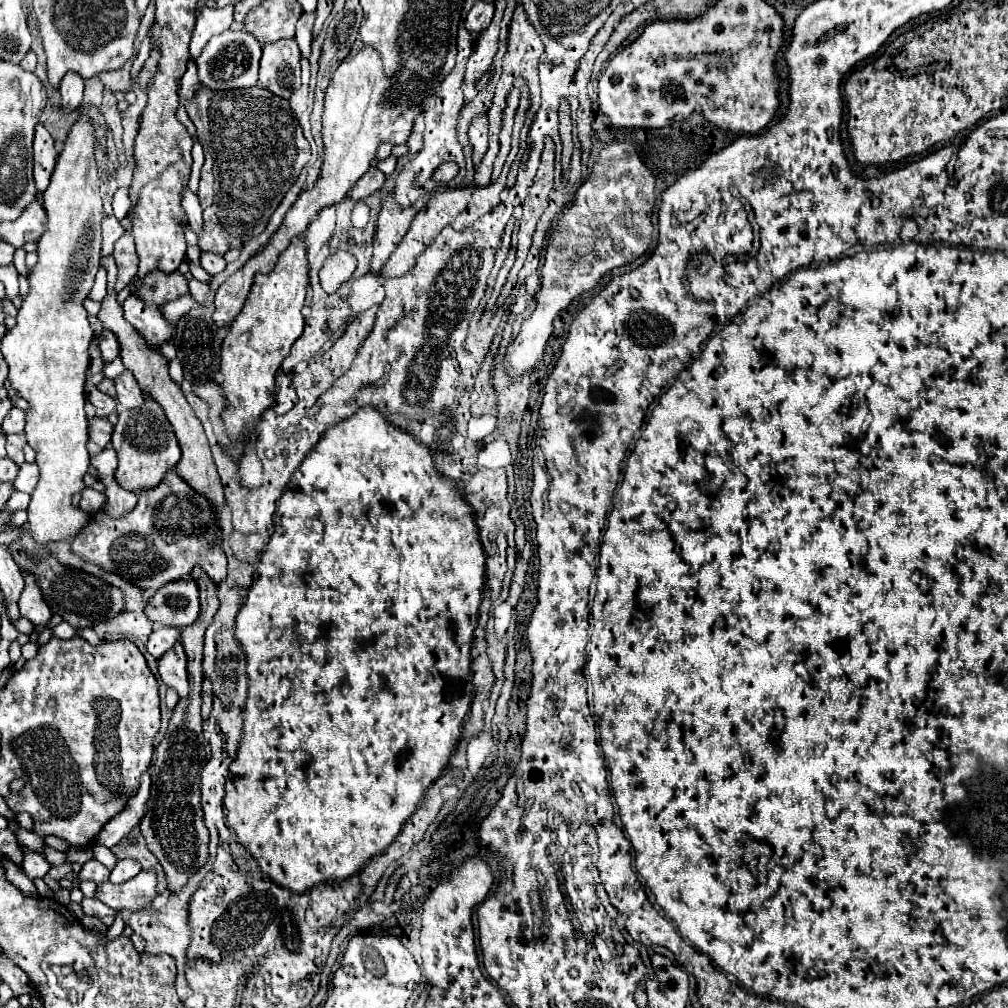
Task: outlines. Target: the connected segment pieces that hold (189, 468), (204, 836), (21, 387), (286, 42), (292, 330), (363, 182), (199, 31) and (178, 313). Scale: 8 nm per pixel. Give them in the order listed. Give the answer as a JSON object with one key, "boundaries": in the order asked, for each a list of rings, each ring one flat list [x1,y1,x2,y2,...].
{"boundaries":[[[102,257,102,265,106,267,108,271,108,293,106,297,102,299,102,309,98,313,98,319,104,323,106,329,114,331,116,337,118,337,118,343,120,343,120,357,122,357,122,363,126,369,130,369,138,381,138,385,142,387,142,391,146,395,150,395,154,401,160,403,160,407,164,409,176,437,178,437,178,443,180,443,180,449,182,449,182,459,180,463,174,467,174,471,184,477,190,487,194,487,198,493,202,493,204,497,208,497,218,513,216,517,220,517,220,511,222,511,222,503,224,503,224,489,220,485,220,479,218,479,218,471,214,467,214,461,212,461,212,455,210,455,210,447,208,447,208,439,204,435,204,429,202,429,202,423,198,421,198,417,194,415,194,411,190,409,184,393,180,391,180,387,170,379,168,375,168,361,160,355,160,351,152,349,140,335,138,331,134,331,134,327,130,327,130,323,126,323,124,319,124,313,122,313,122,307,116,303,116,291,114,291,114,281,116,281,116,263,114,263,114,257]],[[200,569,192,571,192,579,200,587,200,617,186,629,182,629,182,643,188,655,188,679,190,695,180,699,164,739,156,747,156,761,150,767,152,789,146,807,146,815,140,821,142,835,148,849,156,855,160,865,166,871,168,889,178,893,192,873,196,873,208,859,208,827,204,823,204,811,200,803,200,773,206,761,210,759,210,745,202,735,202,717,200,717,200,687,202,687,202,645,204,631,212,623,218,611,218,597,214,581]],[[82,113,80,119,72,125,64,149,58,157,54,167,52,179,48,189,44,191,44,209,48,215,48,231,38,241,38,263,30,271,28,285,30,291,22,301,16,325,6,331,2,337,2,353,10,367,10,383,30,403,26,411,26,439,28,445,36,451,36,465,40,467,40,481,32,493,28,505,28,523,30,535,36,541,58,541,58,539,72,539,82,527,86,527,90,515,80,511,72,505,72,495,84,491,86,485,82,477,90,467,90,453,86,449,88,443,88,421,84,413,84,381,86,369,90,365,90,341,94,331,88,323,88,313,84,309,84,299,88,297,96,271,100,267,100,245,102,245,102,199,100,199,100,177,94,159,96,151,96,131,92,127,92,119,88,113]],[[282,39,270,45,262,47,262,59,260,59,260,85,266,87,268,91,274,91,274,95,290,99,292,89,288,83,288,89,282,87,282,79,300,79,300,49,296,39]],[[304,235,290,241,290,247,278,257,274,271,258,273,254,277,248,299,232,321,228,335,222,343,222,365,224,375,224,395,228,407,222,413,230,439,238,439,248,423,256,427,262,411,266,411,274,401,274,377,282,361,288,357,290,347,304,331,304,317,300,309,304,307,308,289,308,251,304,245]],[[370,167,360,179,358,179,358,183,354,185,354,189,350,191,350,195,354,197,354,199,364,199,364,197,368,197,368,195,372,195,374,191,380,191,382,189,382,185,384,185,384,173,380,171,380,169,376,169,376,167]],[[226,5,224,9,208,9,204,7,202,13,196,19,196,29,192,33,192,41,190,41,190,57,196,59,204,45,208,43,208,39,212,35,224,33,230,29,232,25,232,17,234,17,234,5]],[[188,293,188,295,184,295,184,297,176,299,176,301,166,303,160,311,164,313,164,317,166,317,170,323,174,323,174,325,176,325,176,321,178,321,184,313,188,313,194,305,196,305,196,301,194,301,194,299,190,297,190,293]]]}

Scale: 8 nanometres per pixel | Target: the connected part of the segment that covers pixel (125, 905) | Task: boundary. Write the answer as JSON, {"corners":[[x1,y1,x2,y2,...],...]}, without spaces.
{"corners":[[140,871,134,879,130,879,128,883,122,885,112,885,102,883,98,885,96,897,106,903,112,909,130,909,132,913,144,911,152,905,152,901,156,899,158,891,156,891,156,873,154,871]]}

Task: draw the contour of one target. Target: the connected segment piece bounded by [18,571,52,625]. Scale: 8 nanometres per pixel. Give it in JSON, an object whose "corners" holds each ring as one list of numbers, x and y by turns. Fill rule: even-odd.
{"corners":[[24,573,24,581,26,581,26,587,20,595,20,601,18,601,18,607,20,607,20,615,30,619,34,625,46,625,52,617,48,605,42,601,42,593,34,581,34,577,30,573]]}

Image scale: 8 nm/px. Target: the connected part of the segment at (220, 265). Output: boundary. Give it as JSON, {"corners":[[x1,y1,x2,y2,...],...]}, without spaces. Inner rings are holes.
{"corners":[[202,253,200,263,202,263,202,269,208,271,212,277,218,275,218,273,222,273,224,267,226,267,224,257,222,255,216,255,216,253]]}

